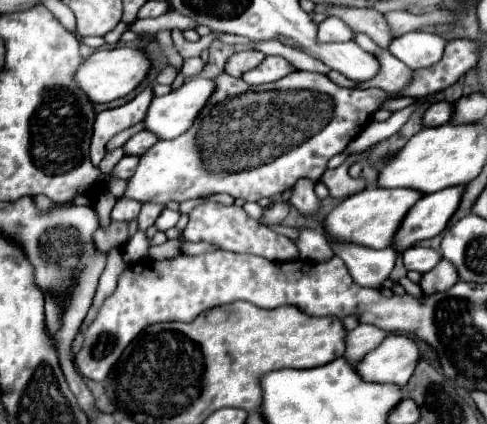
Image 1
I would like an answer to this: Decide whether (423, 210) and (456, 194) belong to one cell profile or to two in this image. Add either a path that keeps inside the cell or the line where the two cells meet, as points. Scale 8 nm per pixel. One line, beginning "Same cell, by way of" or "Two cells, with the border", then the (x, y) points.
Same cell, by way of (438, 199)

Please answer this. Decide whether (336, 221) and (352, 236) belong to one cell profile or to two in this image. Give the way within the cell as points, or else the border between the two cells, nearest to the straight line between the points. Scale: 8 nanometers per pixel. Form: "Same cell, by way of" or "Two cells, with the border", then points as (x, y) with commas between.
Same cell, by way of (344, 230)

